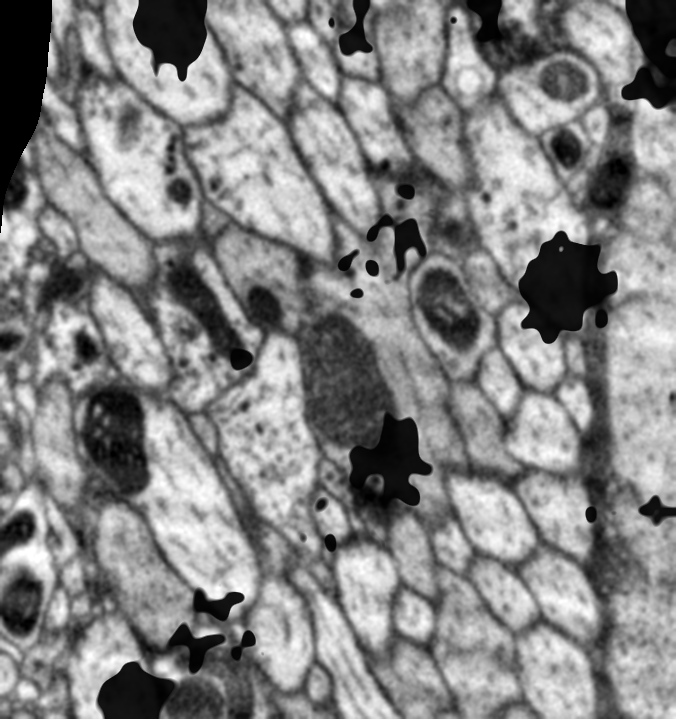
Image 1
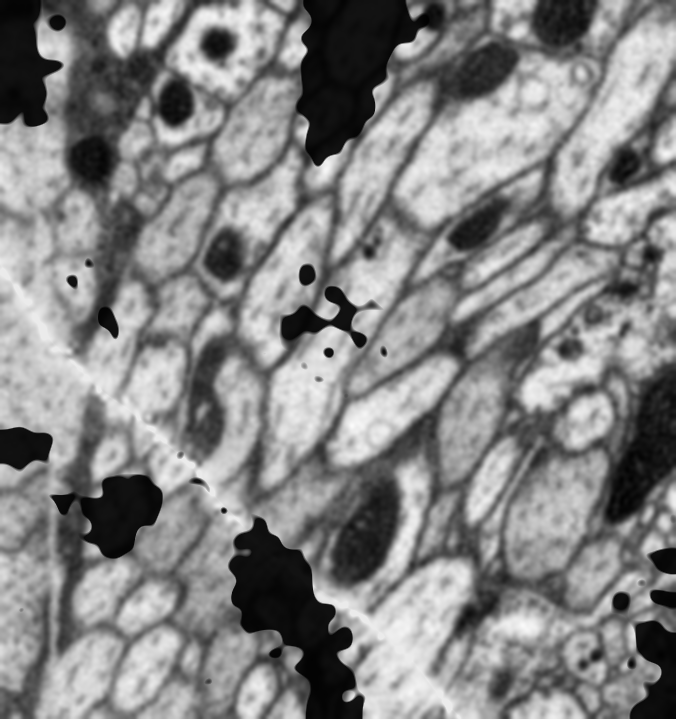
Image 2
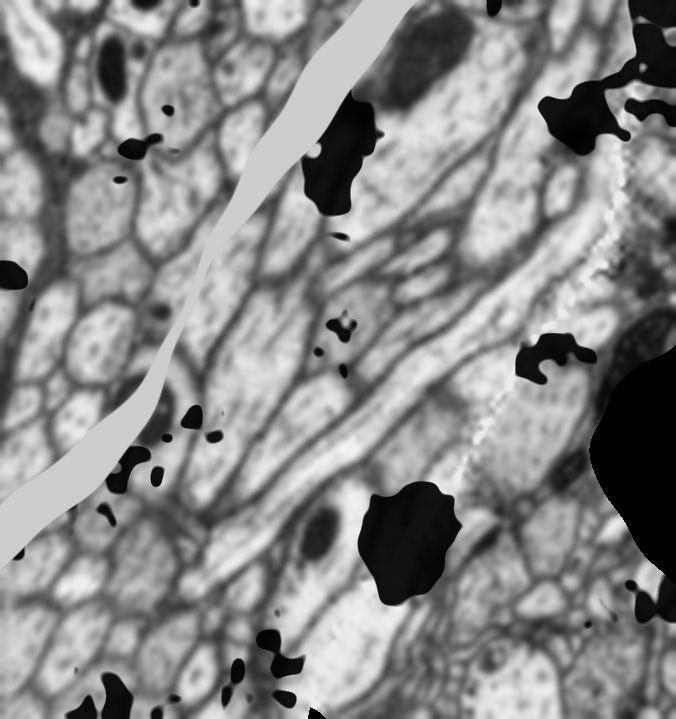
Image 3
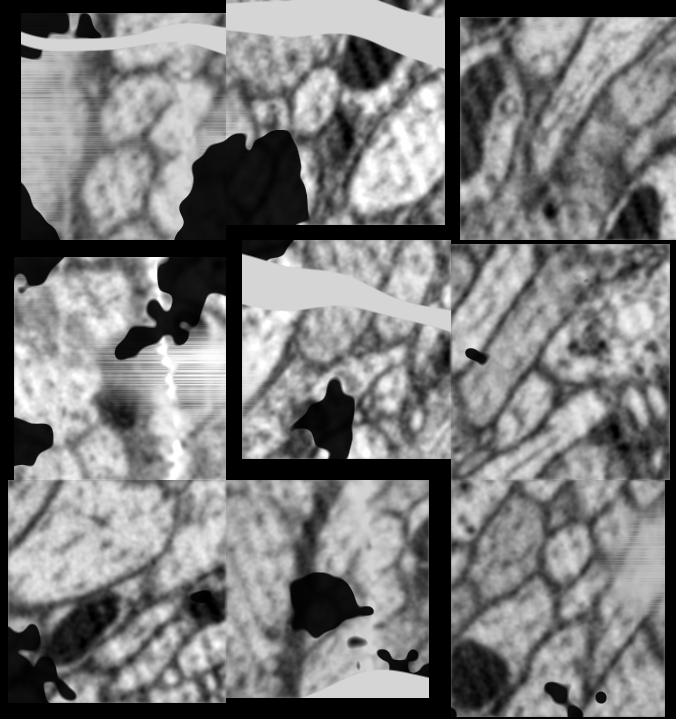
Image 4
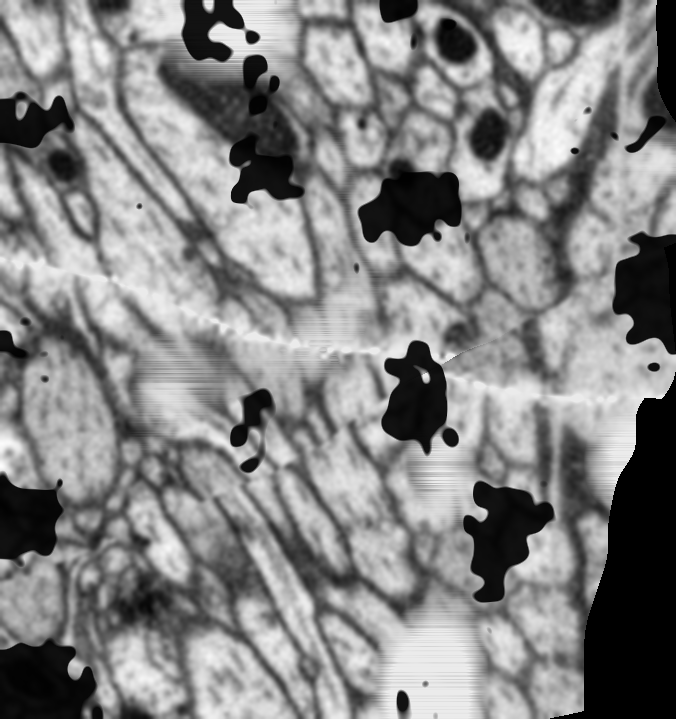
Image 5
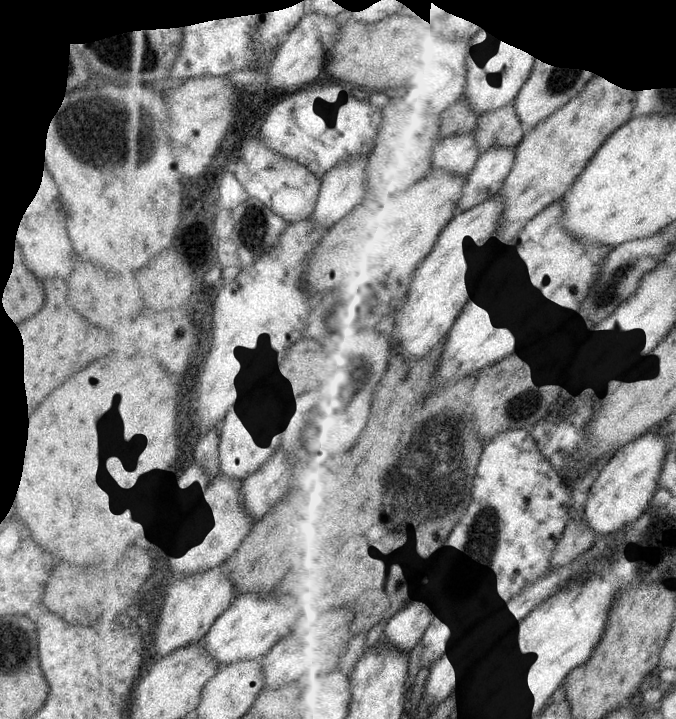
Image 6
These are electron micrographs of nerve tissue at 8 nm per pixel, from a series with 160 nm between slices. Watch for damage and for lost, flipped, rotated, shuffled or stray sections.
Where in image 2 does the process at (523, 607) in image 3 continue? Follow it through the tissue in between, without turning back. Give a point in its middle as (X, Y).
(583, 657)

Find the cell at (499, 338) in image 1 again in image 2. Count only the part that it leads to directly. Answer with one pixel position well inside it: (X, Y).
(158, 382)

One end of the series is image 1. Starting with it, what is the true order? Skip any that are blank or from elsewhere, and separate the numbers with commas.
1, 6, 4, 2, 3, 5

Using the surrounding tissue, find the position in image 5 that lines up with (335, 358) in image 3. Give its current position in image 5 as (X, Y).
(260, 372)

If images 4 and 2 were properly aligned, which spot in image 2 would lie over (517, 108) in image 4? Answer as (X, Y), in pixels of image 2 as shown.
(273, 356)

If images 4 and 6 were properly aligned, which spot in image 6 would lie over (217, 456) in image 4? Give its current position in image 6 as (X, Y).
(282, 306)

